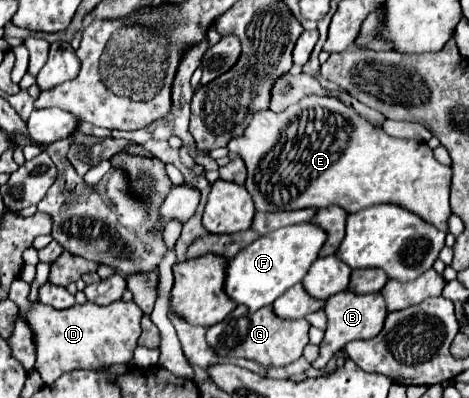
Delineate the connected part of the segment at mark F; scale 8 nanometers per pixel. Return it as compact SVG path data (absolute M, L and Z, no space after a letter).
M310 222L284 226L268 236L260 236L228 262L224 282L226 296L236 304L244 304L250 312L256 312L262 306L270 306L288 288L302 282L310 264L318 258L324 240L326 232Z

